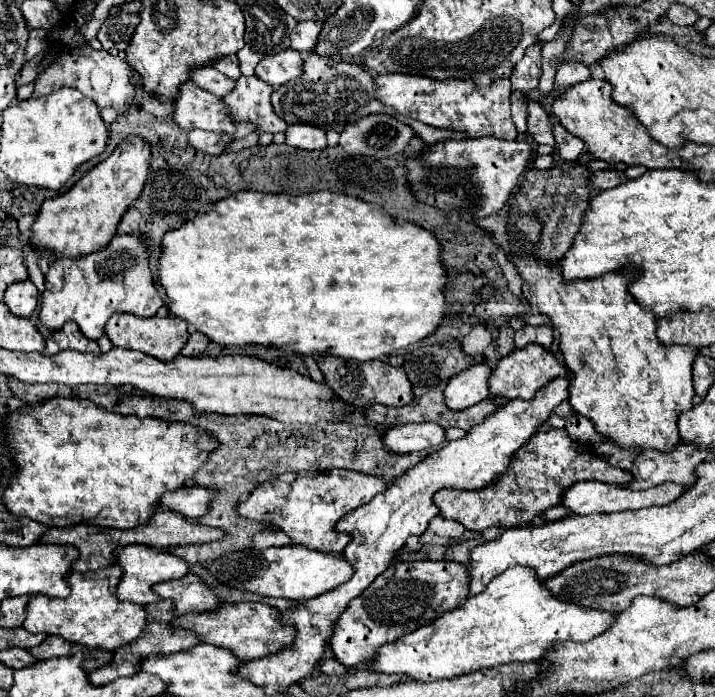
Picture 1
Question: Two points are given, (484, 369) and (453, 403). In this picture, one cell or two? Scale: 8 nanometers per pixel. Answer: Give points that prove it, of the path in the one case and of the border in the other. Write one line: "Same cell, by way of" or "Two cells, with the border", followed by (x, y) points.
Same cell, by way of (468, 387)

